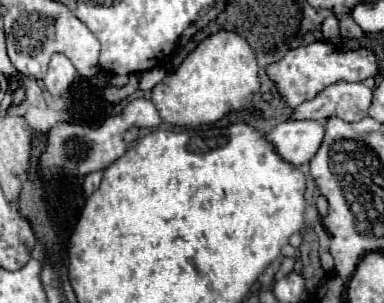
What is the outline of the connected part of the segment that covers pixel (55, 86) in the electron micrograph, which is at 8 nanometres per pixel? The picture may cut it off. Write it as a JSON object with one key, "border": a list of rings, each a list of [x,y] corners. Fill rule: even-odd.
{"border":[[[55,53],[49,61],[49,71],[47,71],[43,83],[49,89],[49,93],[61,95],[61,93],[67,93],[67,89],[73,83],[75,75],[77,75],[77,71],[71,65],[71,61],[65,55]]]}

